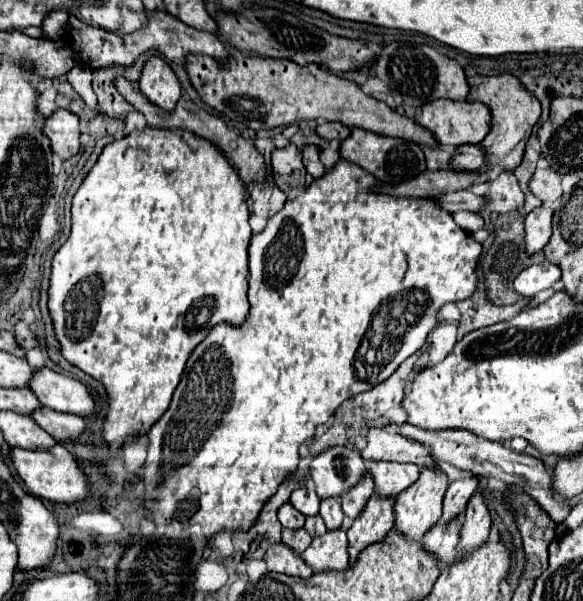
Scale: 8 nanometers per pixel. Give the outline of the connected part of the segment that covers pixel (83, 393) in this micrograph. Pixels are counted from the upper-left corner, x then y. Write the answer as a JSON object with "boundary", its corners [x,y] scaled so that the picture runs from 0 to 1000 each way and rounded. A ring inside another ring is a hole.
{"boundary":[[[82,611],[58,617],[58,631],[48,634],[48,647],[75,677],[93,684],[127,687],[137,694],[151,694],[161,684],[161,664],[137,634],[103,624]]]}

